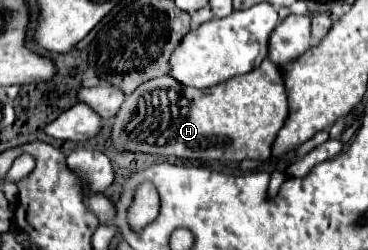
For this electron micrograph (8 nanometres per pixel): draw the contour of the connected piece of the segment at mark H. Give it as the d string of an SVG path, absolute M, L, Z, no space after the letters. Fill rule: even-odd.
M265 58L265 62L251 70L245 76L231 78L229 82L217 84L207 90L187 88L171 76L153 78L143 82L131 96L127 96L125 104L121 106L111 140L117 150L131 150L131 152L145 152L145 154L161 154L161 156L175 156L183 160L269 160L271 146L285 126L289 116L289 100L283 82L281 70Z

